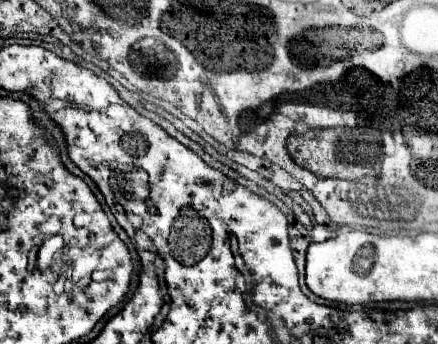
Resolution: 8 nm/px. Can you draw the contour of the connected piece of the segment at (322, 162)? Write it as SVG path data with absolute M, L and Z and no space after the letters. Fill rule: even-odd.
M333 128L333 130L307 130L303 134L291 134L285 144L293 162L319 178L345 178L345 180L359 180L363 176L377 176L381 172L383 160L383 146L381 146L381 132L373 128Z

